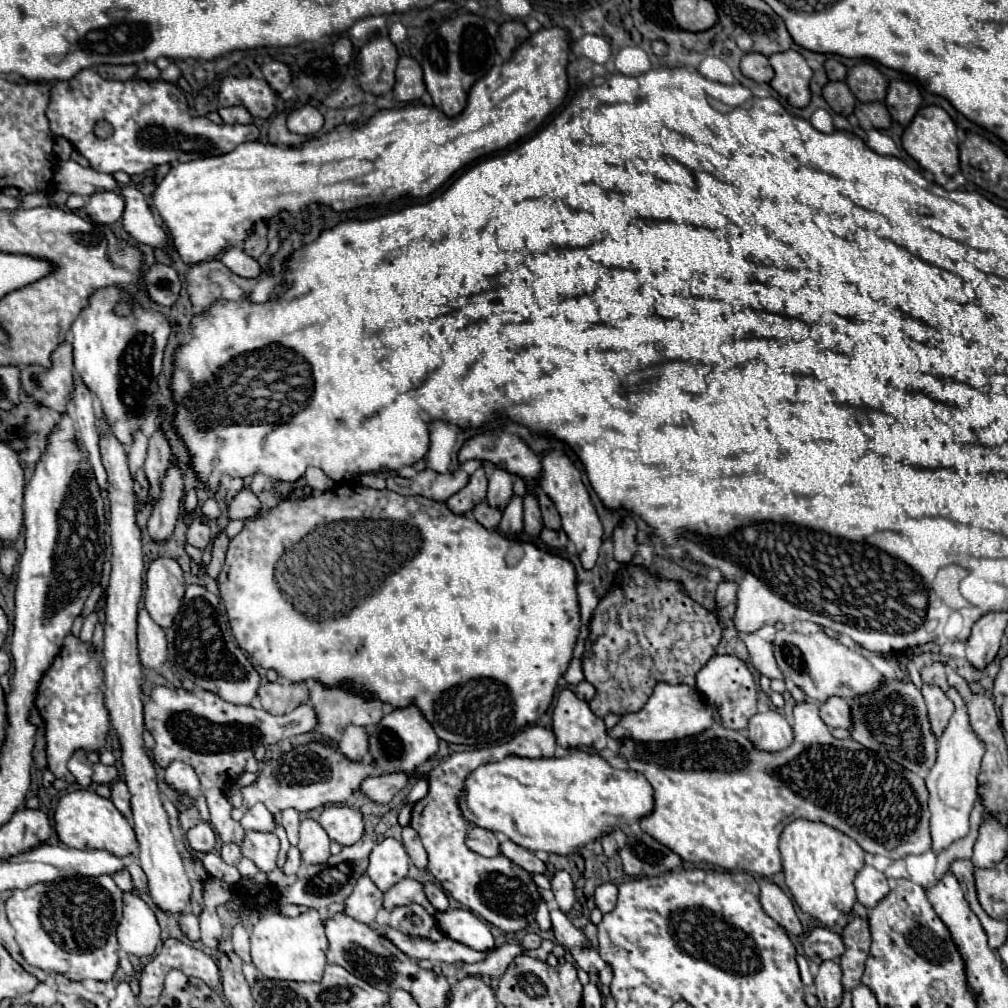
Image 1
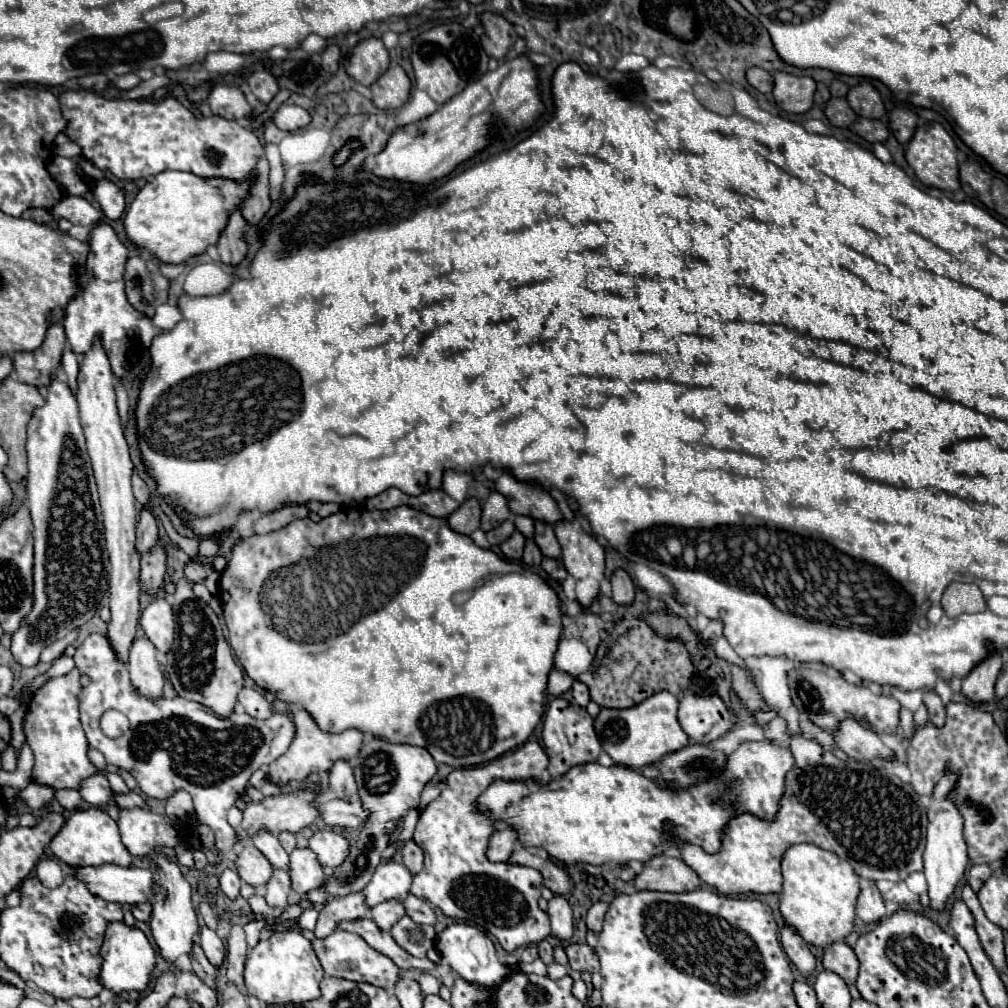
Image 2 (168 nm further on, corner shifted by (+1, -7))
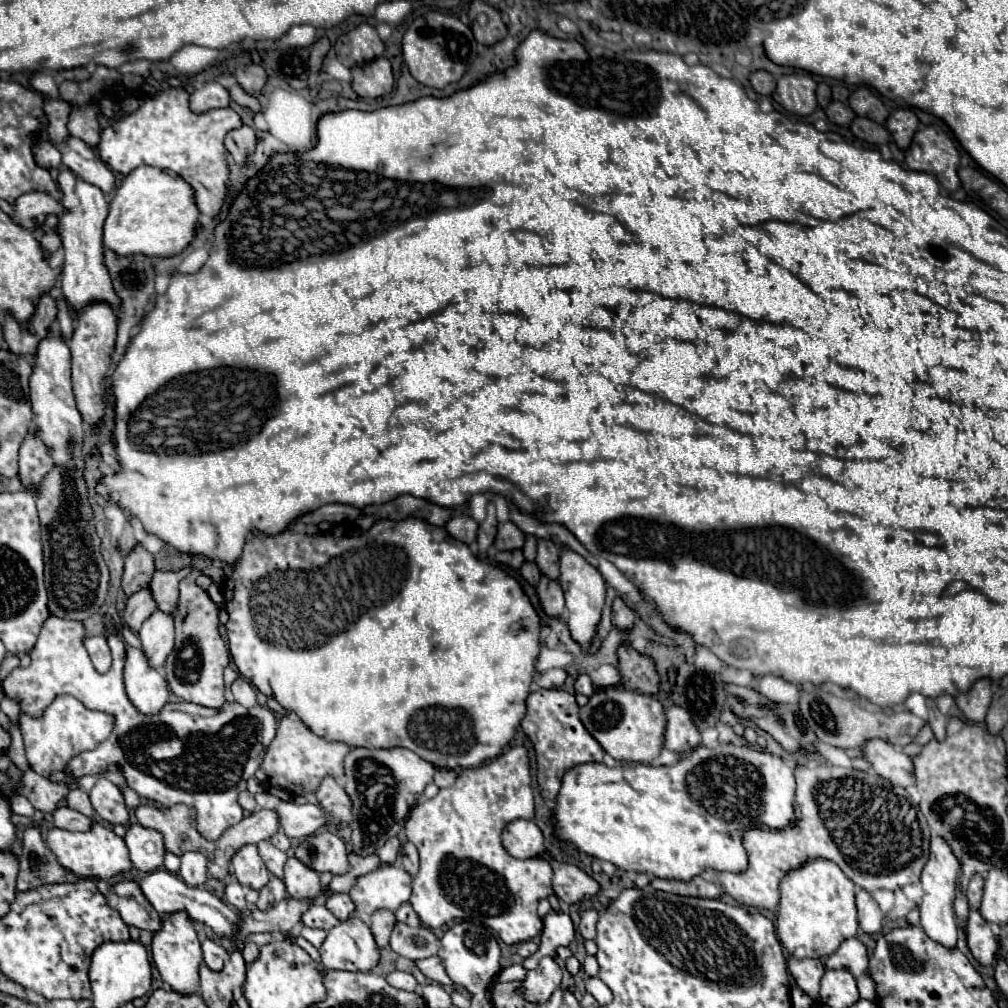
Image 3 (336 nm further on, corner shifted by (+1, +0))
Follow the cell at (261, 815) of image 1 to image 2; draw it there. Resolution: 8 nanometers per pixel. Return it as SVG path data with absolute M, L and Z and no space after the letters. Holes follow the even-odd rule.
M259 829L251 837L251 841L273 863L273 867L279 867L279 869L287 869L289 867L289 855L281 847L281 843L277 841L277 835L275 833L271 833L267 829Z

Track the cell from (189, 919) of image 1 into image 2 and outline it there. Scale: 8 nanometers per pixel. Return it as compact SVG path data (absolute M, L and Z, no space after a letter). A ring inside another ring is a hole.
M193 943L193 947L191 947L191 967L193 967L193 971L199 975L199 977L205 977L205 981L209 981L209 985L213 985L215 987L215 977L217 977L217 969L207 961L207 957L205 957L205 953L203 953L203 949L201 949L201 945L199 943Z

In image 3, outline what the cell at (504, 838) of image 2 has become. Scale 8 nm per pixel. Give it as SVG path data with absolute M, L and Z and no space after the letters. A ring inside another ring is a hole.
M517 820L503 830L503 846L515 858L541 856L543 834L533 820Z

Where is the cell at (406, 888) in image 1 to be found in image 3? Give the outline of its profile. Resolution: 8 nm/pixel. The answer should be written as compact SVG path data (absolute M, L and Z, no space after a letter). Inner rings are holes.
M377 910L371 916L371 932L375 936L377 948L385 948L389 944L393 926L395 926L395 914L389 914L389 910Z

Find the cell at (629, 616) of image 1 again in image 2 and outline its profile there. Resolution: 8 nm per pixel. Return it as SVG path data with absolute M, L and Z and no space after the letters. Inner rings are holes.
M619 619L609 631L617 635L607 655L601 659L595 671L585 671L577 679L585 683L591 691L591 699L601 709L629 709L645 701L657 691L669 691L673 695L683 695L693 679L693 659L685 643L677 637L663 637L643 619L627 621Z

